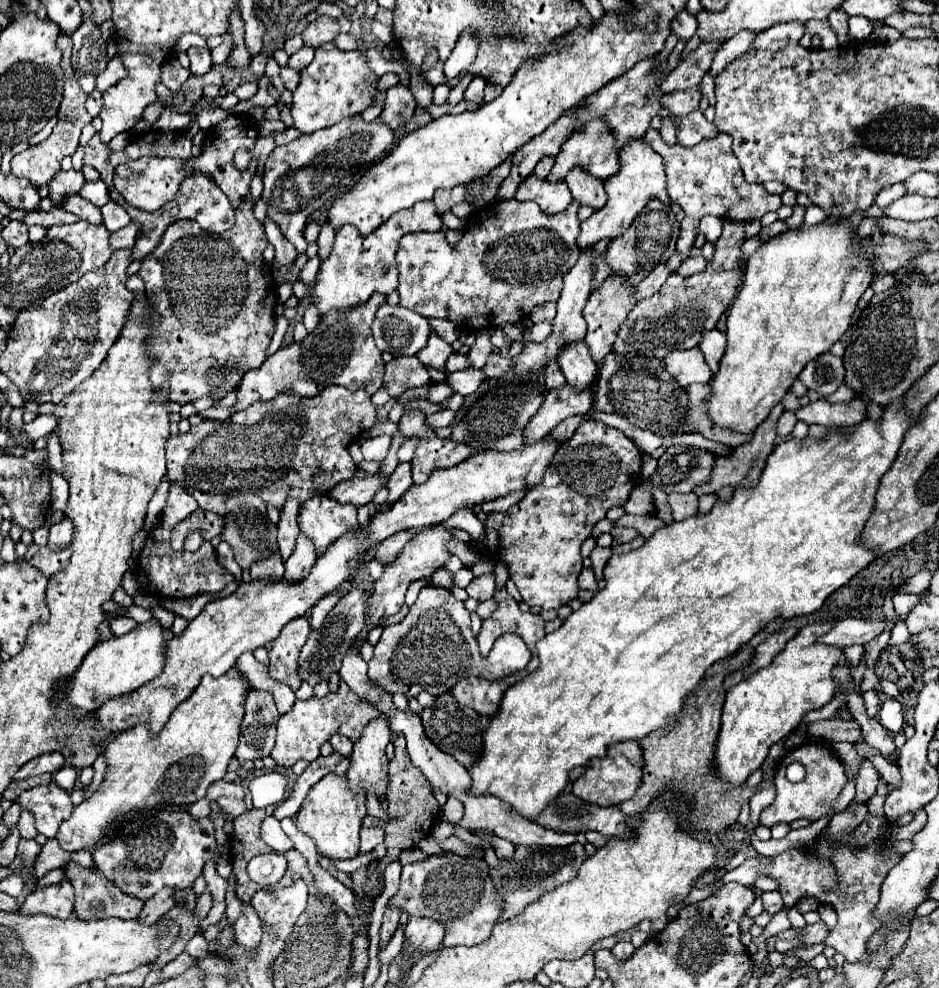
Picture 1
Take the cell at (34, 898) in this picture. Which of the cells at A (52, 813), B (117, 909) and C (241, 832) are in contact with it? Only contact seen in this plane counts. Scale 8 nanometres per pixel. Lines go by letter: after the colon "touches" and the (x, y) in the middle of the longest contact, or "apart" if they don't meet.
A: apart
B: touches (73, 895)
C: apart

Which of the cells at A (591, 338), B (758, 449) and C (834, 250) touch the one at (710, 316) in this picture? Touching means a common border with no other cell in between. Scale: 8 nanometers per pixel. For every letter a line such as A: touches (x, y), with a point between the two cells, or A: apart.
A: touches (619, 326)
B: apart
C: touches (738, 290)

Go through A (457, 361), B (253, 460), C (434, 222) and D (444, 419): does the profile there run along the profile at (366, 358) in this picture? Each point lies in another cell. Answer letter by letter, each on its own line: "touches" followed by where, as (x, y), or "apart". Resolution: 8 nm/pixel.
A: apart
B: touches (306, 396)
C: touches (356, 306)
D: apart

